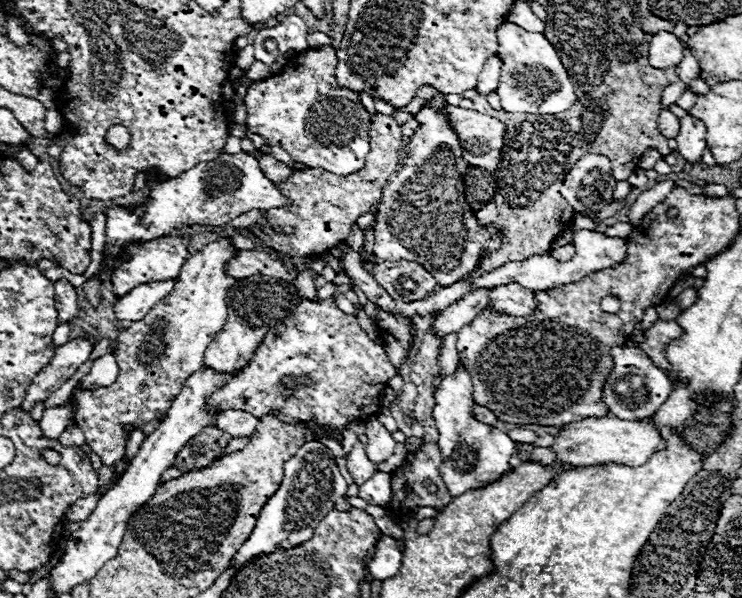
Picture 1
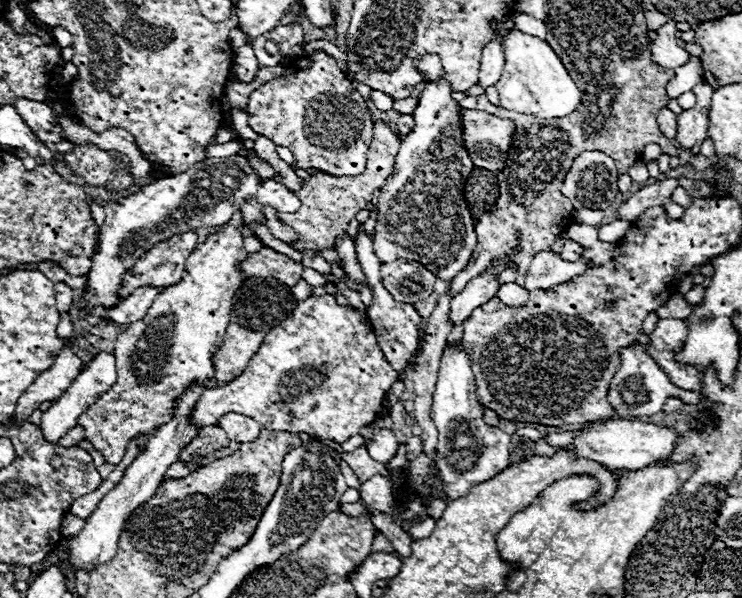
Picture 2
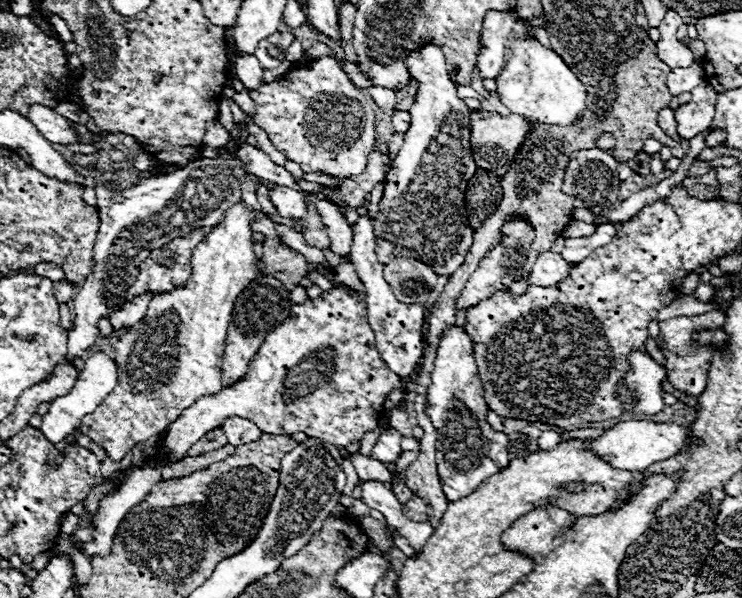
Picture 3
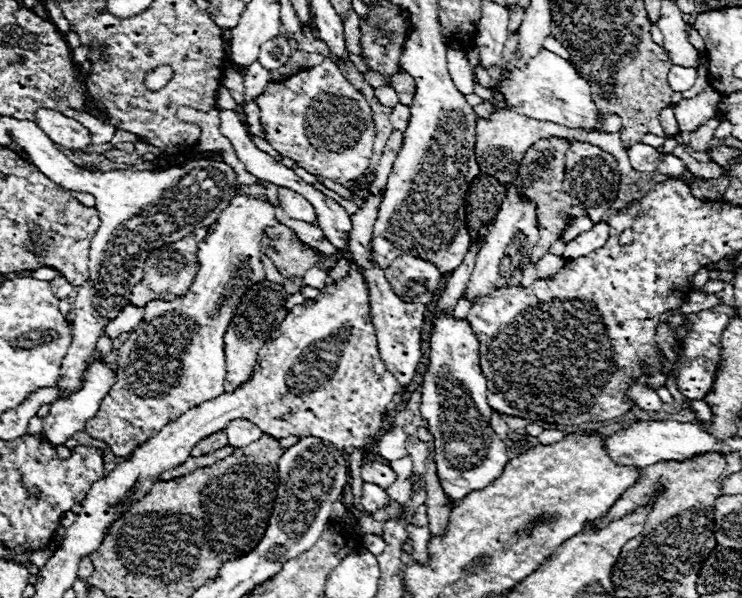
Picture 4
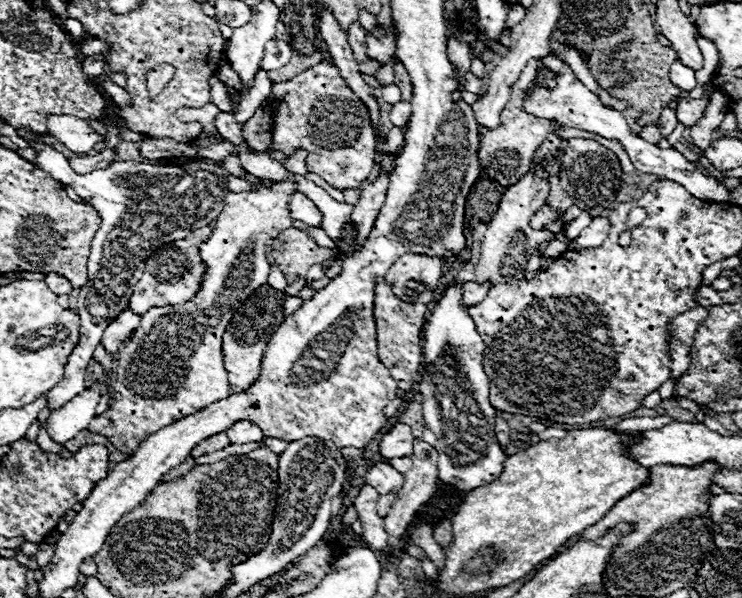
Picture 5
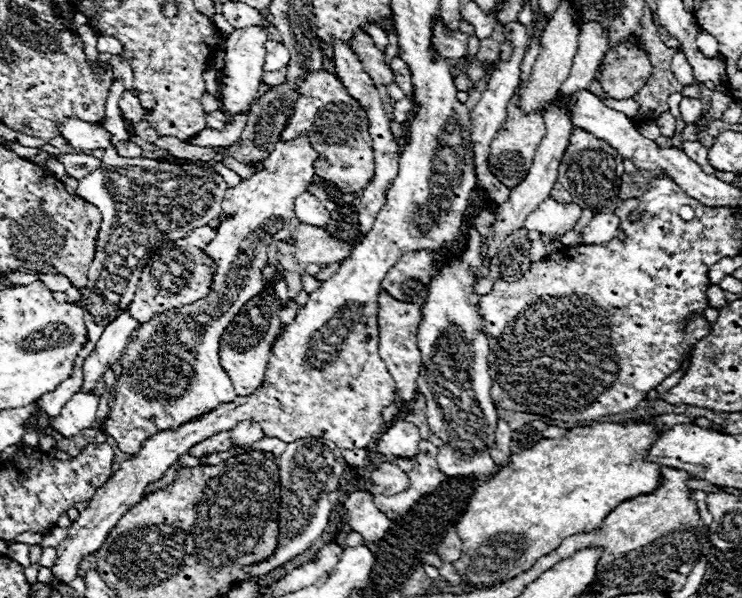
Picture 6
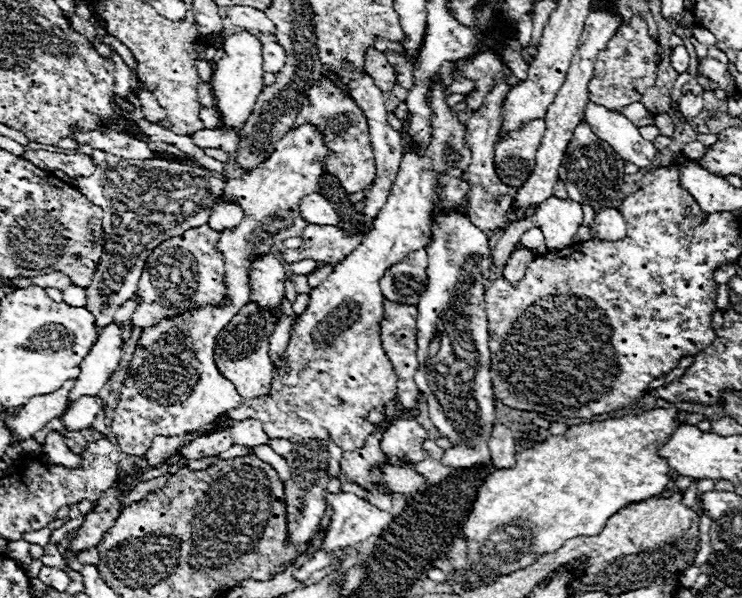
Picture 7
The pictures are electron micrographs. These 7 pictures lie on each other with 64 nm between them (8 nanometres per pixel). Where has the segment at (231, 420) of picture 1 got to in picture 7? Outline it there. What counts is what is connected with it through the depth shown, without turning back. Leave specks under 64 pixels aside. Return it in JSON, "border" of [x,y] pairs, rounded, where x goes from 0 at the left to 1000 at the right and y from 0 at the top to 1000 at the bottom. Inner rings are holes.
{"border":[[[348,702],[321,706],[310,716],[310,726],[313,726],[315,742],[329,742],[329,746],[337,746],[337,749],[361,739],[361,729],[353,719],[353,709]]]}

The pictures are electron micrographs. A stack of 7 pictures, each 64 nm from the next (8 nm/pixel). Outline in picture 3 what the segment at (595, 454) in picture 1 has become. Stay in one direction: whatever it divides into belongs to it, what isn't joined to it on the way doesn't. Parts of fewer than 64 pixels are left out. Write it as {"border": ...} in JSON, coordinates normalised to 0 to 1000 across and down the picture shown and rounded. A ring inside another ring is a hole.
{"border":[[[849,702],[849,706],[833,706],[814,719],[806,732],[790,732],[787,742],[811,769],[822,773],[822,779],[836,786],[871,786],[873,779],[898,769],[908,759],[914,759],[922,742],[927,739],[927,716],[911,712],[911,709],[884,709],[873,702]]]}

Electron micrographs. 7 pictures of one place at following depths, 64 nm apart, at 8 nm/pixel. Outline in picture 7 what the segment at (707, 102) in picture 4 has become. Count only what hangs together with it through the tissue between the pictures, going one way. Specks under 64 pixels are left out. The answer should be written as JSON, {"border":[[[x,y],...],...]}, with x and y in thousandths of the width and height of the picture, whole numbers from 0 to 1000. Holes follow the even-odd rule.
{"border":[[[922,157],[914,174],[916,174],[916,187],[922,197],[938,197],[949,181],[946,161],[933,161],[933,157]]]}

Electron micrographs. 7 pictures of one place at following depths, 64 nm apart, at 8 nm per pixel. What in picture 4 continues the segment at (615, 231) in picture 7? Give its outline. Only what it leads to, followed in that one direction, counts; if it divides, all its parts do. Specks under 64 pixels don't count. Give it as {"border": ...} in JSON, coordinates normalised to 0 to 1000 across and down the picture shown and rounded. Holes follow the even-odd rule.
{"border":[[[806,371],[806,375],[801,375],[798,385],[782,391],[779,398],[774,398],[774,401],[768,401],[768,405],[763,405],[763,418],[760,418],[757,428],[760,428],[763,435],[790,428],[790,425],[795,425],[798,418],[811,415],[811,411],[817,408],[819,395],[822,395],[822,378],[819,378],[817,371]]]}

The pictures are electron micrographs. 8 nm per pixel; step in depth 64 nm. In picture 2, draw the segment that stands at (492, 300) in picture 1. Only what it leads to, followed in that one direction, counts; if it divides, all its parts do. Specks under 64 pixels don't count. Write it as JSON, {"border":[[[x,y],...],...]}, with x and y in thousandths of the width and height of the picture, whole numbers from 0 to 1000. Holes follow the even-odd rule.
{"border":[[[687,472],[687,475],[677,475],[674,482],[671,482],[671,488],[668,488],[668,498],[677,505],[677,508],[685,508],[685,512],[706,512],[709,505],[712,505],[712,495],[714,495],[714,488],[709,485],[709,482],[704,482],[704,478],[698,478],[698,475],[693,475],[693,472]]]}

